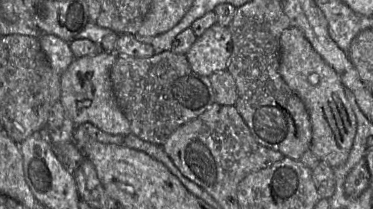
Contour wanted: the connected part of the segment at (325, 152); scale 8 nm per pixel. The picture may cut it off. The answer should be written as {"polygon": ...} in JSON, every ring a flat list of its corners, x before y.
{"polygon":[[291,26,282,32,280,48,279,73,289,88,303,101,309,113,312,130,311,151,320,161,332,168,343,165,354,143,357,120,338,74,296,27]]}

